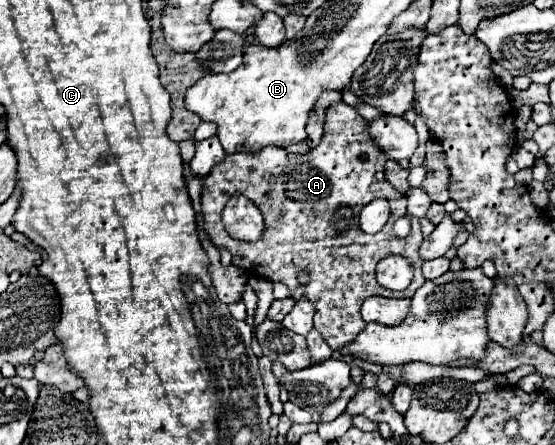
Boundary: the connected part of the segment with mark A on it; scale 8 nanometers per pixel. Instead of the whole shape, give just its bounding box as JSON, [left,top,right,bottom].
[200,102,424,350]

